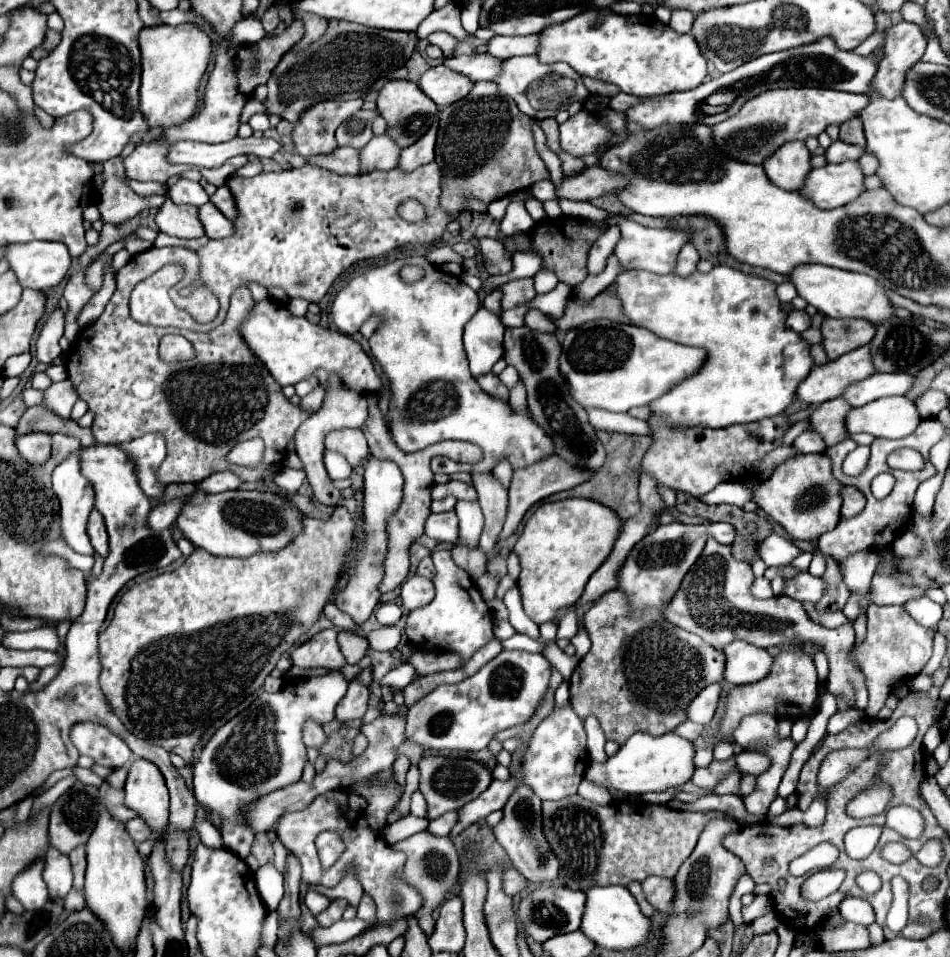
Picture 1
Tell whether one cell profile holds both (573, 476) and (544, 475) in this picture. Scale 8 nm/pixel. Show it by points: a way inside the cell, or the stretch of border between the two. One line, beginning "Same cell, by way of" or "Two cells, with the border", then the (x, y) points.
Same cell, by way of (558, 476)

